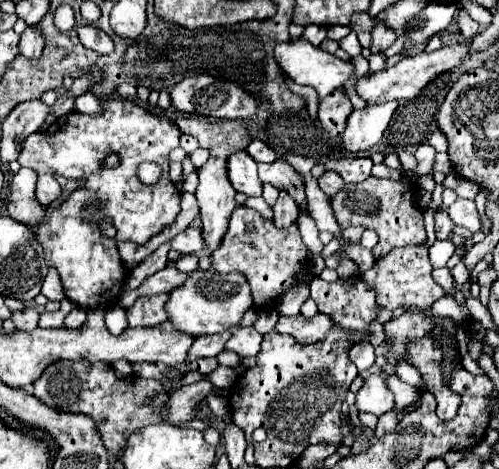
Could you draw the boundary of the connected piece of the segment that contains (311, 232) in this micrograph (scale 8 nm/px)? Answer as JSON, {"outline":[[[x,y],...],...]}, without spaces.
{"outline":[[[300,215],[300,219],[296,221],[298,227],[300,227],[300,233],[302,233],[302,239],[306,243],[306,247],[312,251],[312,253],[320,253],[322,251],[322,243],[318,239],[318,227],[314,223],[314,219],[310,215]]]}

